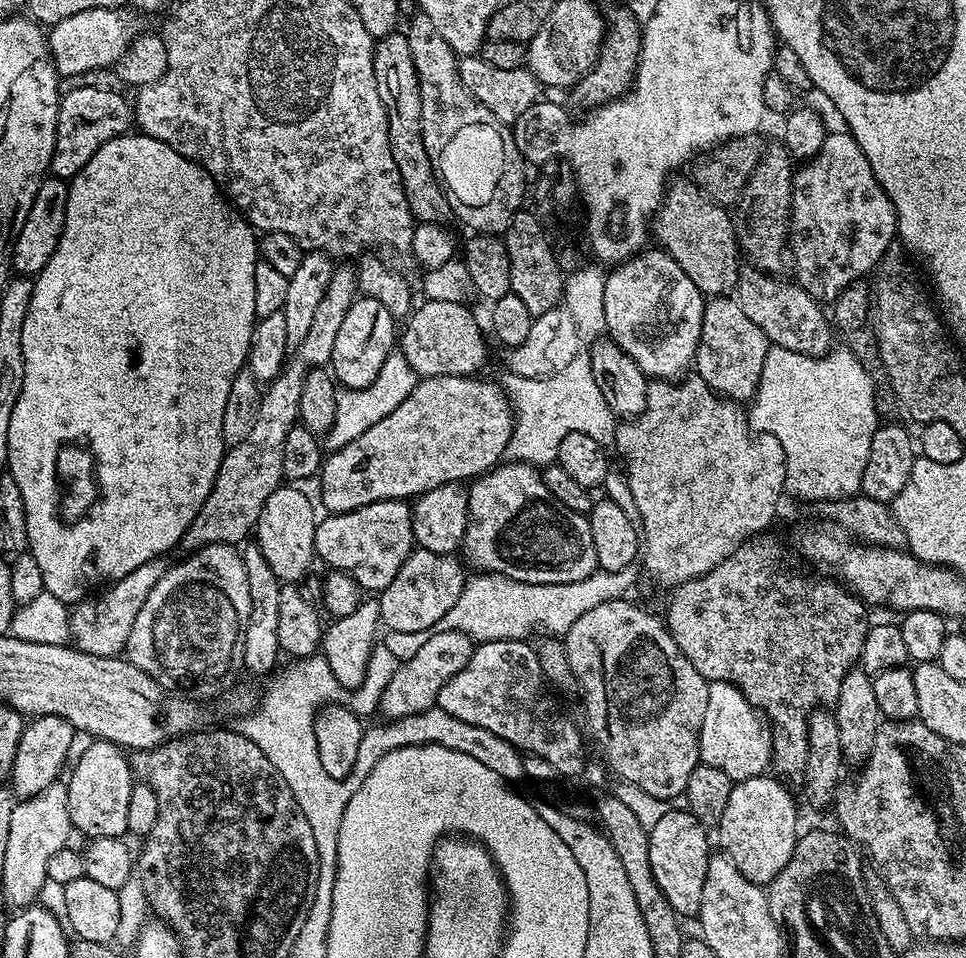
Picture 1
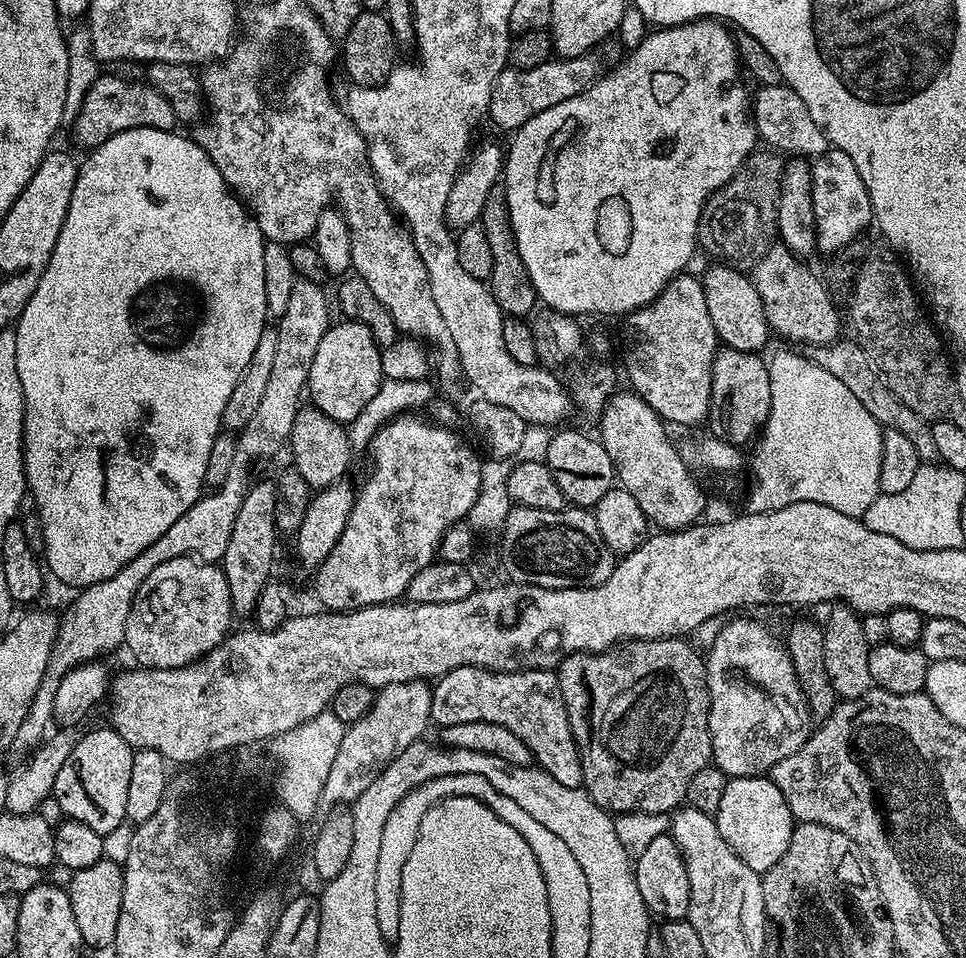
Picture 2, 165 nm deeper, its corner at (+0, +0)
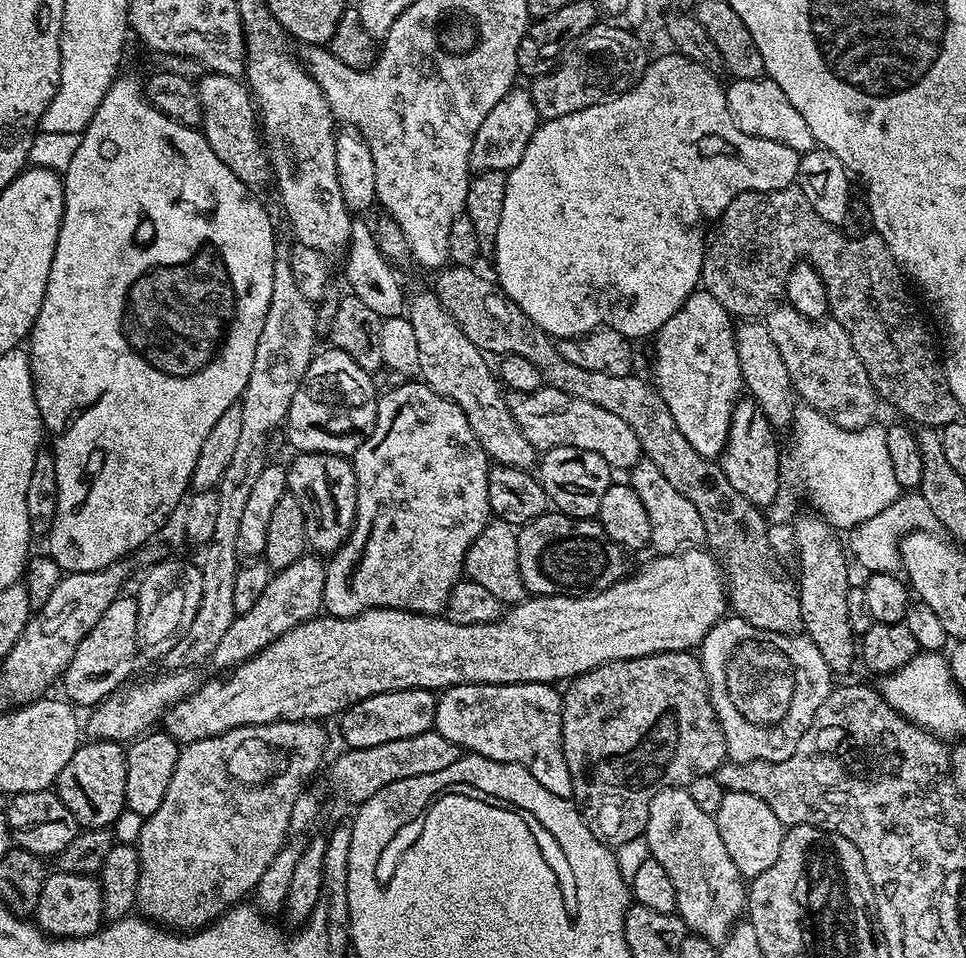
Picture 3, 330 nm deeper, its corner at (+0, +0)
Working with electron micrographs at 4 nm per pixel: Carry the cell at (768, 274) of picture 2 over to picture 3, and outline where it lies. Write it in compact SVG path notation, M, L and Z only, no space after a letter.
M787 302L773 307L767 313L766 323L770 338L774 338L782 354L782 362L786 362L795 395L799 399L801 396L804 399L801 401L807 407L818 410L830 418L830 422L846 430L864 428L877 419L878 397L875 386L866 378L861 364L856 363L847 336L836 324L827 325L823 320L806 318Z

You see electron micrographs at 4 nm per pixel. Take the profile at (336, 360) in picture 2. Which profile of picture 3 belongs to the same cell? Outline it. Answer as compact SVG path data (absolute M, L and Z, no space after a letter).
M331 346L325 348L325 352L320 350L313 355L310 366L298 386L298 394L294 394L294 402L290 402L290 410L286 417L288 440L296 447L297 453L325 452L351 457L372 432L376 421L378 392L371 382L372 373L362 370L362 366L358 366L358 362L350 358L350 354Z

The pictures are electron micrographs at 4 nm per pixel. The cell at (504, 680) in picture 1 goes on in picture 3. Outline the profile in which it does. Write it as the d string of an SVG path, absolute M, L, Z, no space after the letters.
M456 684L439 693L434 731L454 742L465 753L476 752L494 762L514 762L526 766L550 794L571 797L572 779L562 750L562 706L559 687L551 684Z

